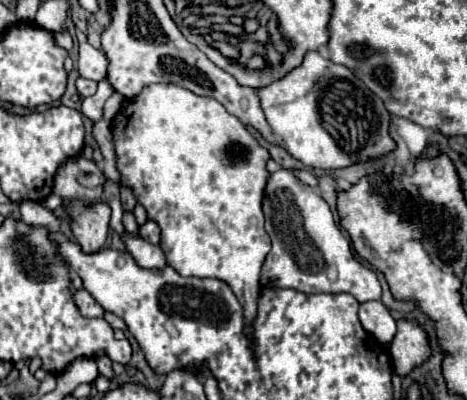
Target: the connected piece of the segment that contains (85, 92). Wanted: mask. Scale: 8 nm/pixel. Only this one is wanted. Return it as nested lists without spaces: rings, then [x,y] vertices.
[[[78,79],[76,81],[76,87],[78,87],[78,93],[80,93],[80,97],[90,97],[90,95],[94,95],[96,93],[96,89],[98,89],[98,83],[96,81],[88,81],[88,79]]]

